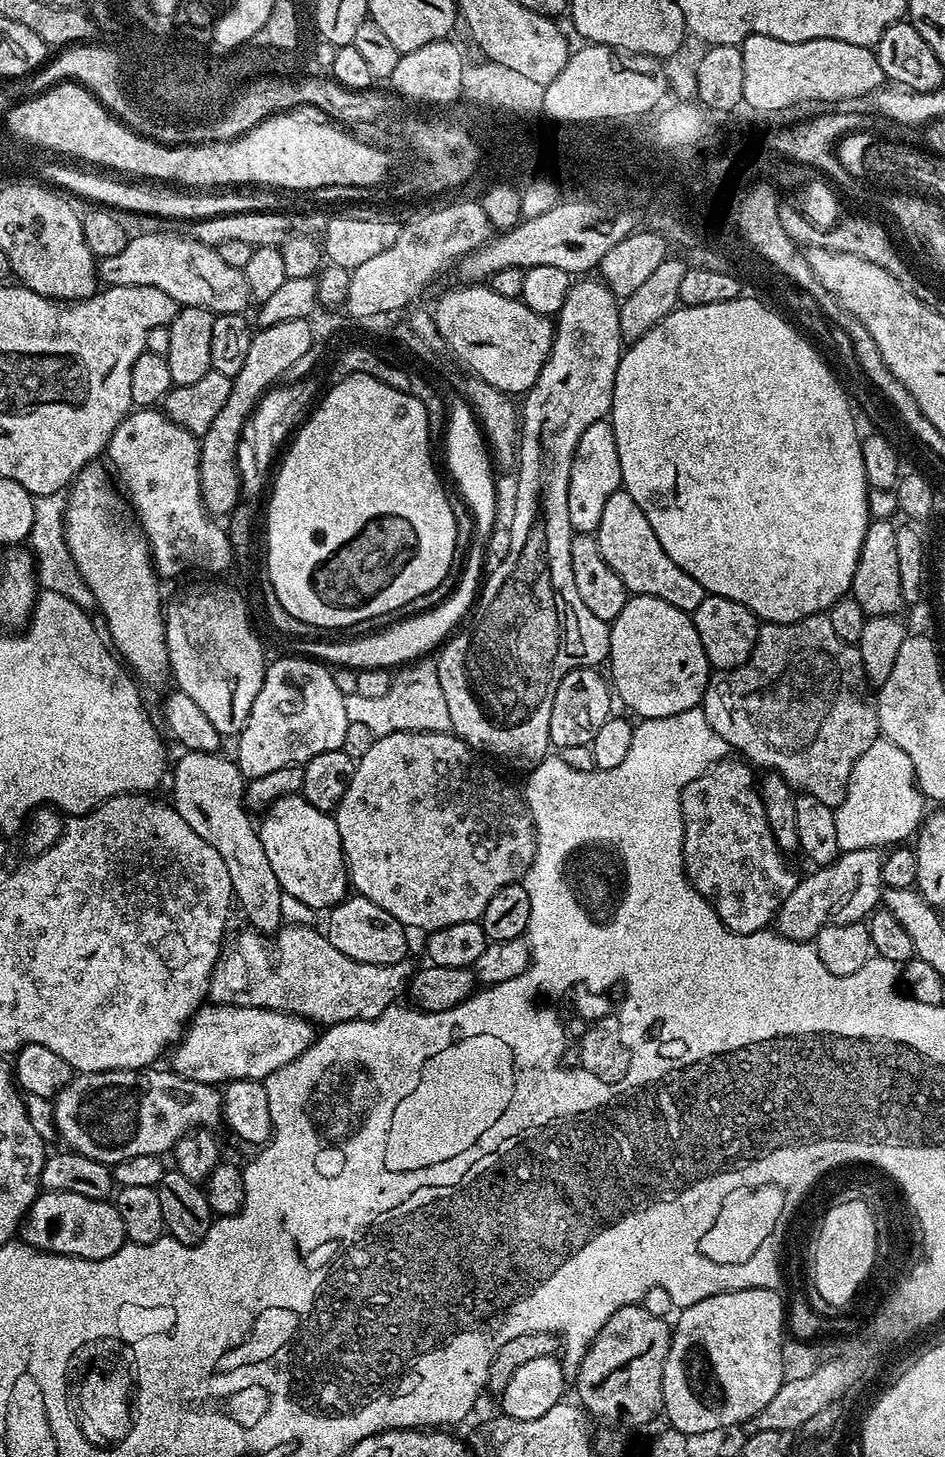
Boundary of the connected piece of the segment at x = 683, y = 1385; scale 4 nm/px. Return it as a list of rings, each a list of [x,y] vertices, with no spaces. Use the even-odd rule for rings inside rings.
[[[742,1289],[733,1292],[723,1292],[714,1294],[710,1298],[702,1298],[702,1302],[694,1302],[694,1306],[679,1309],[675,1317],[674,1327],[672,1328],[672,1341],[670,1350],[666,1354],[664,1363],[664,1373],[662,1374],[662,1394],[664,1395],[663,1415],[668,1415],[667,1423],[685,1436],[706,1432],[706,1430],[721,1429],[726,1426],[739,1424],[744,1426],[748,1421],[755,1418],[764,1406],[770,1403],[770,1400],[784,1384],[782,1374],[782,1354],[786,1350],[784,1336],[786,1337],[786,1300],[779,1292],[770,1289]]]

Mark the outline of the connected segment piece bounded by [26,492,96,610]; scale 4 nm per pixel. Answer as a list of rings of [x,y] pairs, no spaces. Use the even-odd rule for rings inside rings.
[[[64,492],[54,494],[42,494],[34,496],[34,526],[30,530],[26,544],[32,553],[32,559],[36,561],[36,583],[45,592],[63,594],[70,598],[78,607],[85,610],[96,608],[96,599],[90,586],[86,586],[86,578],[78,570],[74,558],[70,554],[70,546],[66,546],[66,534],[64,533],[64,510],[66,496]]]

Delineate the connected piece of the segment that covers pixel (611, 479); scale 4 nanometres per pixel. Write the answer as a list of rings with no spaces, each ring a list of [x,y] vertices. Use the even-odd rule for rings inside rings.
[[[607,419],[594,422],[594,426],[586,429],[586,434],[576,447],[574,462],[570,466],[570,490],[568,505],[570,506],[570,522],[576,534],[595,533],[598,522],[602,522],[602,509],[610,494],[621,491],[622,466],[618,462],[618,442],[614,442],[614,430]]]

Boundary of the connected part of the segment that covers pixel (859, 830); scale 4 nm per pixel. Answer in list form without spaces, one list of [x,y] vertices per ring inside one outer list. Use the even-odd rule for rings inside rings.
[[[878,738],[854,762],[846,798],[835,808],[838,826],[838,846],[841,852],[880,848],[880,828],[904,828],[923,821],[926,815],[926,797],[916,784],[914,766],[906,758],[903,750],[898,750],[894,742]]]

